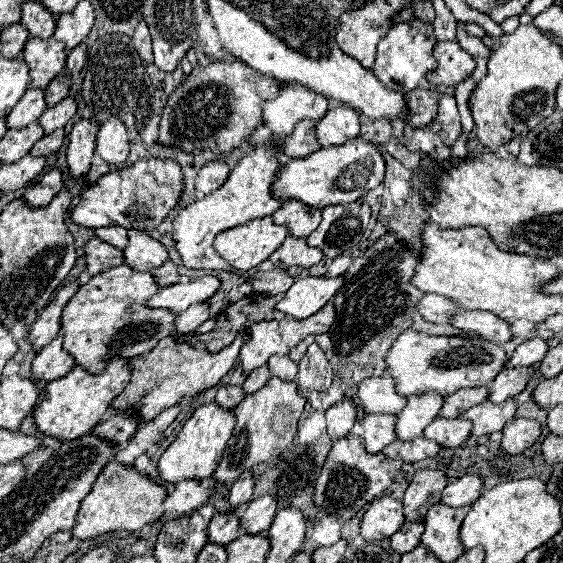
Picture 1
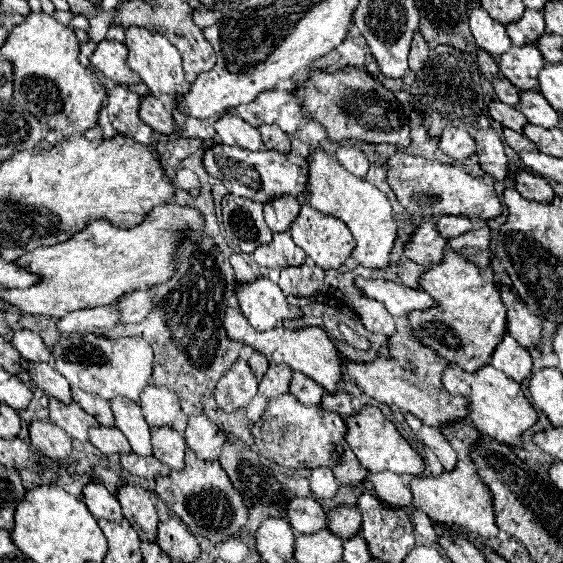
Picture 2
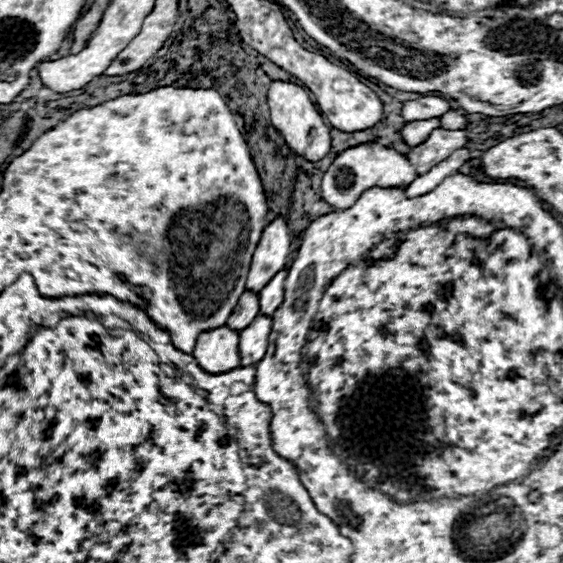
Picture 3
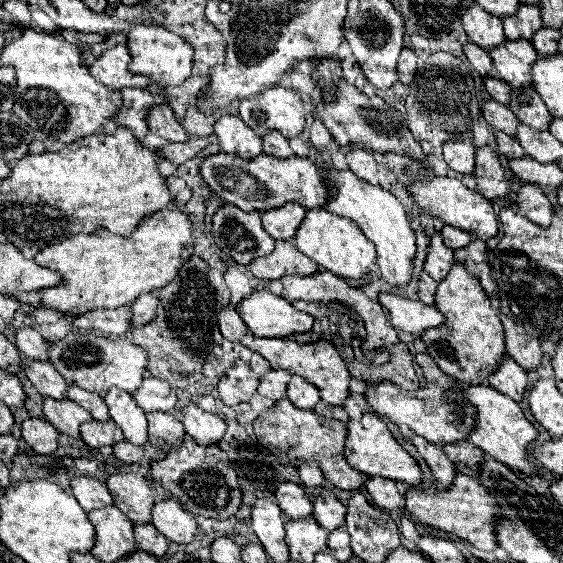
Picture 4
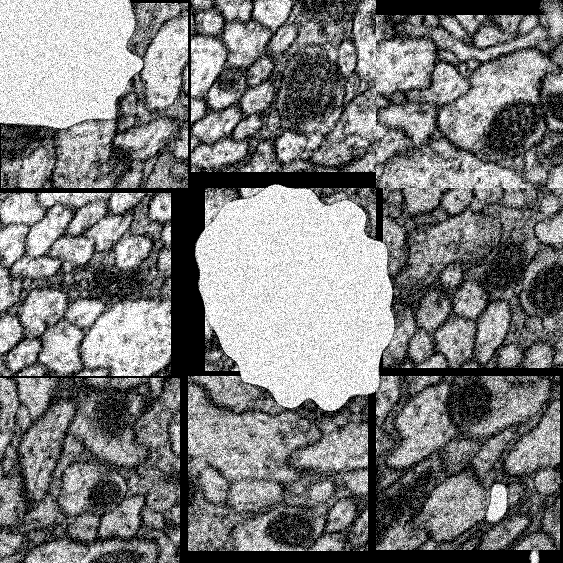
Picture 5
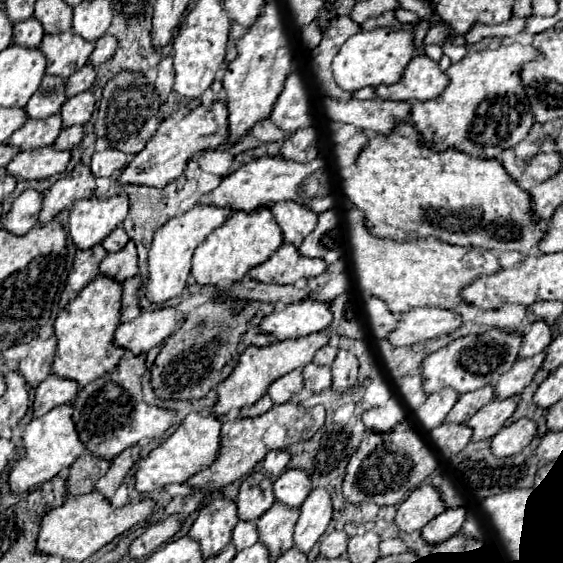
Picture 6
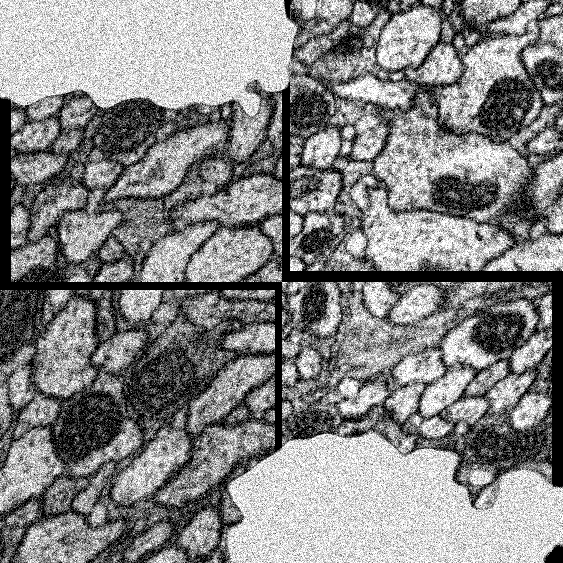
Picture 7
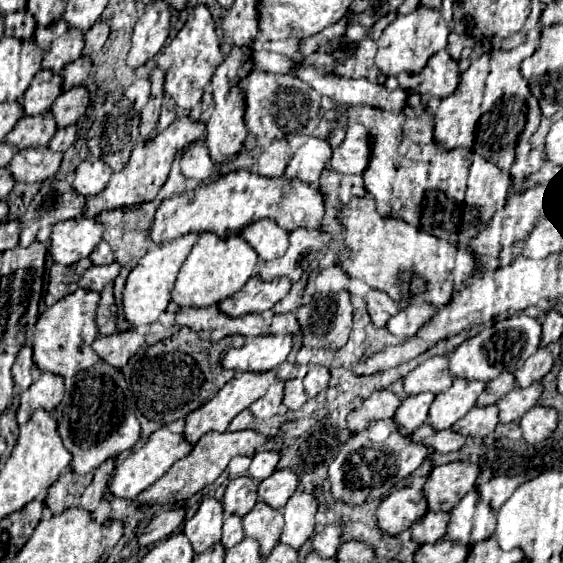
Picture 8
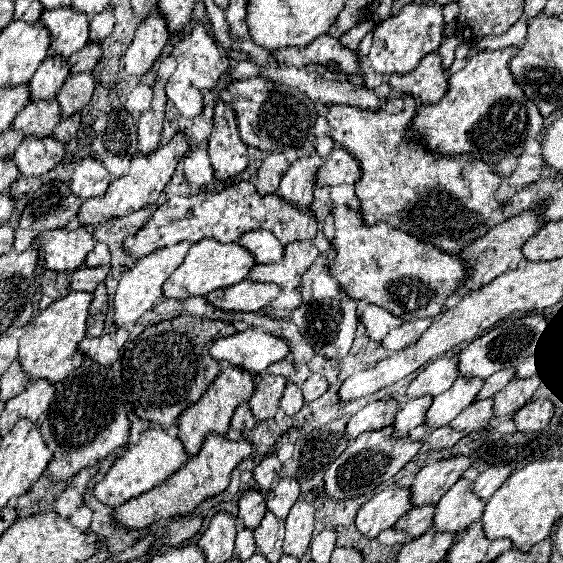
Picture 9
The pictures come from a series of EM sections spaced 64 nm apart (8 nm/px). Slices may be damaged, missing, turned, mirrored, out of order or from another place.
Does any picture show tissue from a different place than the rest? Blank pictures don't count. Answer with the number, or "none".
3

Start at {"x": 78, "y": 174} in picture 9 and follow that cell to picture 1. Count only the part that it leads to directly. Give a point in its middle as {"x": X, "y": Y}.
{"x": 112, "y": 142}

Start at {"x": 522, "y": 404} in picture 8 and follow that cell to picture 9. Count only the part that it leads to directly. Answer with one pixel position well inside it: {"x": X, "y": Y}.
{"x": 510, "y": 400}

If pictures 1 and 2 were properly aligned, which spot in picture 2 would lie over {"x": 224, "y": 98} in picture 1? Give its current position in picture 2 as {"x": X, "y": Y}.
{"x": 335, "y": 93}

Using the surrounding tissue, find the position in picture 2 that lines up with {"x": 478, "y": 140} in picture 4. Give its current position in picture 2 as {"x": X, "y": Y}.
{"x": 482, "y": 134}

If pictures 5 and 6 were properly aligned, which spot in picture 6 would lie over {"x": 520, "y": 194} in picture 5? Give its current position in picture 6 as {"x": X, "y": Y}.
{"x": 346, "y": 382}

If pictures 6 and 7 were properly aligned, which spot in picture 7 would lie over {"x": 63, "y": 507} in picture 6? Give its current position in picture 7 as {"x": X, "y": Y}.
{"x": 49, "y": 520}

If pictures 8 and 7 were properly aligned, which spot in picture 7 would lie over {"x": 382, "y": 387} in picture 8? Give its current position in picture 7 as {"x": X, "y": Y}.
{"x": 377, "y": 374}

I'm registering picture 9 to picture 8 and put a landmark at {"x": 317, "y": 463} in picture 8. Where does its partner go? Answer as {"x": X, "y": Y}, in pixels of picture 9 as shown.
{"x": 311, "y": 473}

